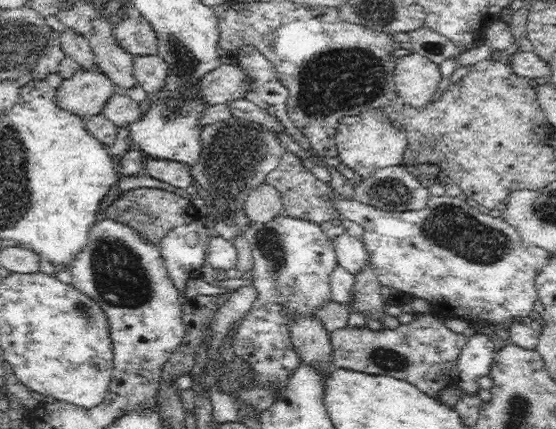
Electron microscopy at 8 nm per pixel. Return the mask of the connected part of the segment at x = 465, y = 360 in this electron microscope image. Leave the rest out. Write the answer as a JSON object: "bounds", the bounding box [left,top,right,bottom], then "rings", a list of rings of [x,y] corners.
{"bounds":[456,333,495,394],"rings":[[[476,333],[467,340],[467,344],[462,348],[461,354],[458,356],[457,363],[459,374],[456,385],[463,389],[464,394],[478,394],[480,388],[477,378],[489,376],[489,370],[491,370],[495,352],[493,340],[485,336],[485,334]]]}

